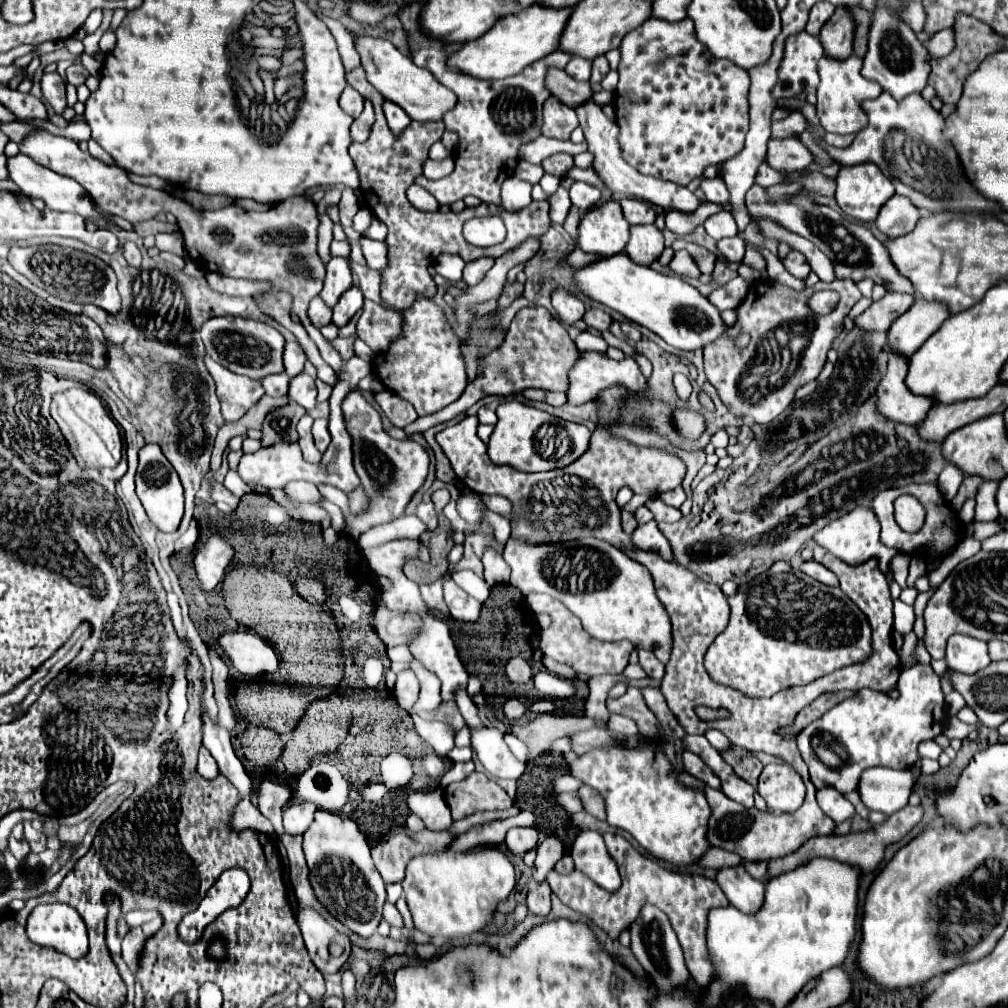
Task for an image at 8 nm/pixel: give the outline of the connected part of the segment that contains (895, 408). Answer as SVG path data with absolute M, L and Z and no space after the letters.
M888 352L888 372L876 388L878 392L876 406L880 408L880 414L888 420L904 424L920 424L928 416L936 400L928 396L918 396L908 390L908 386L904 384L908 364L910 364L908 356Z

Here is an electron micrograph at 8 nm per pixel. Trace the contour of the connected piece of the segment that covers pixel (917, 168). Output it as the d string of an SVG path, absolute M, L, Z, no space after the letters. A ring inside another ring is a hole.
M882 94L876 100L866 100L862 108L868 116L868 126L856 134L856 140L852 142L850 148L834 148L819 140L814 127L808 120L806 130L812 134L818 145L820 144L828 154L832 154L834 160L840 160L846 166L874 162L884 172L884 176L890 178L890 182L896 188L896 194L910 198L912 204L920 210L924 208L928 212L944 212L944 210L984 212L998 206L996 202L984 200L984 196L980 196L972 188L972 184L968 184L960 168L956 150L942 136L944 118L920 94L906 96L900 102L892 100L892 96L888 94ZM892 136L898 138L898 150L894 150L896 146L892 146L890 142ZM908 144L912 152L908 152ZM900 156L902 156L902 162L898 162Z

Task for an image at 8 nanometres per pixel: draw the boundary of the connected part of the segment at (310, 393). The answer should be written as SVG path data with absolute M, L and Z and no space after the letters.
M306 372L294 376L290 380L288 398L290 400L296 400L306 410L312 410L316 406L316 384L314 384L314 378L308 376Z

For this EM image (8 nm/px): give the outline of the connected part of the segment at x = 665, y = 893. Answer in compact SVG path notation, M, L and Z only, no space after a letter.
M606 832L604 840L608 844L608 852L612 854L612 858L616 860L616 864L620 868L622 888L618 892L604 892L588 876L584 876L578 870L574 870L572 874L566 874L566 876L552 870L546 878L552 892L568 908L572 908L574 912L586 916L592 924L596 924L600 930L604 930L612 940L618 940L620 932L630 928L630 924L638 918L640 908L644 904L658 906L670 918L670 924L672 924L674 932L678 934L678 940L680 940L682 950L684 950L686 966L690 970L690 976L692 976L694 984L696 986L706 986L706 984L716 982L718 974L716 974L716 968L710 960L708 946L706 946L708 912L712 908L728 906L728 898L724 896L724 892L720 890L716 880L710 880L710 878L700 876L700 874L694 876L694 874L682 874L682 872L668 870L668 868L660 866L656 860L646 858L644 854L640 854L626 838L622 838L618 834Z

